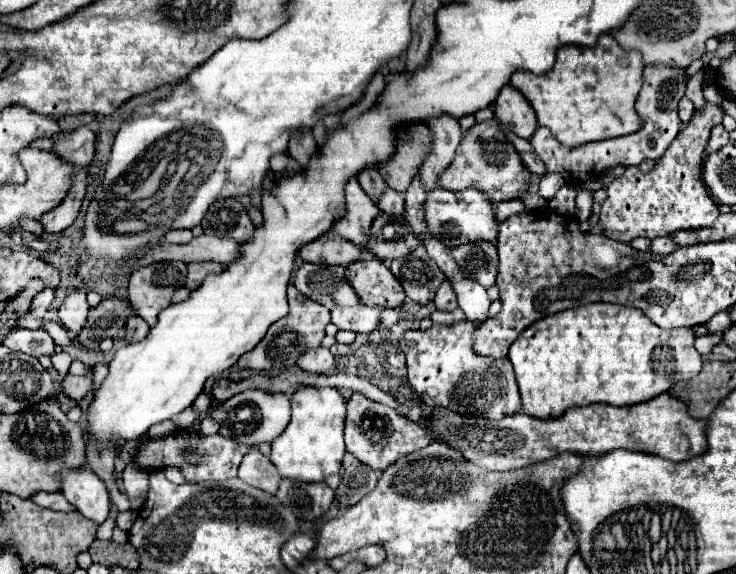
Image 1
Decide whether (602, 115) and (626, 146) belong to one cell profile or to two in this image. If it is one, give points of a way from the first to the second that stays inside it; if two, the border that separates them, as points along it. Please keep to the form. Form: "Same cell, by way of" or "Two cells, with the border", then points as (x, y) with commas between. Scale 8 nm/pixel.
Two cells, with the border (577, 147), (587, 143), (598, 143), (607, 139), (621, 138), (638, 131), (642, 125), (641, 118), (637, 115), (637, 110), (635, 109), (638, 97)

